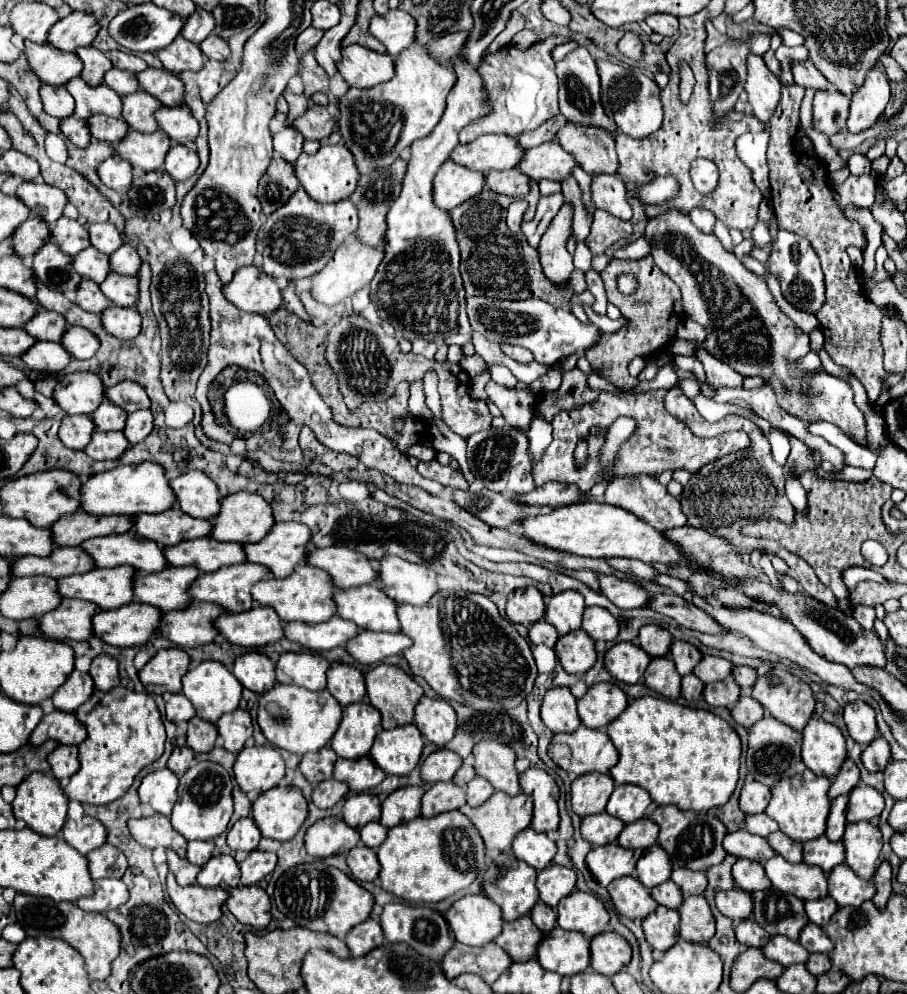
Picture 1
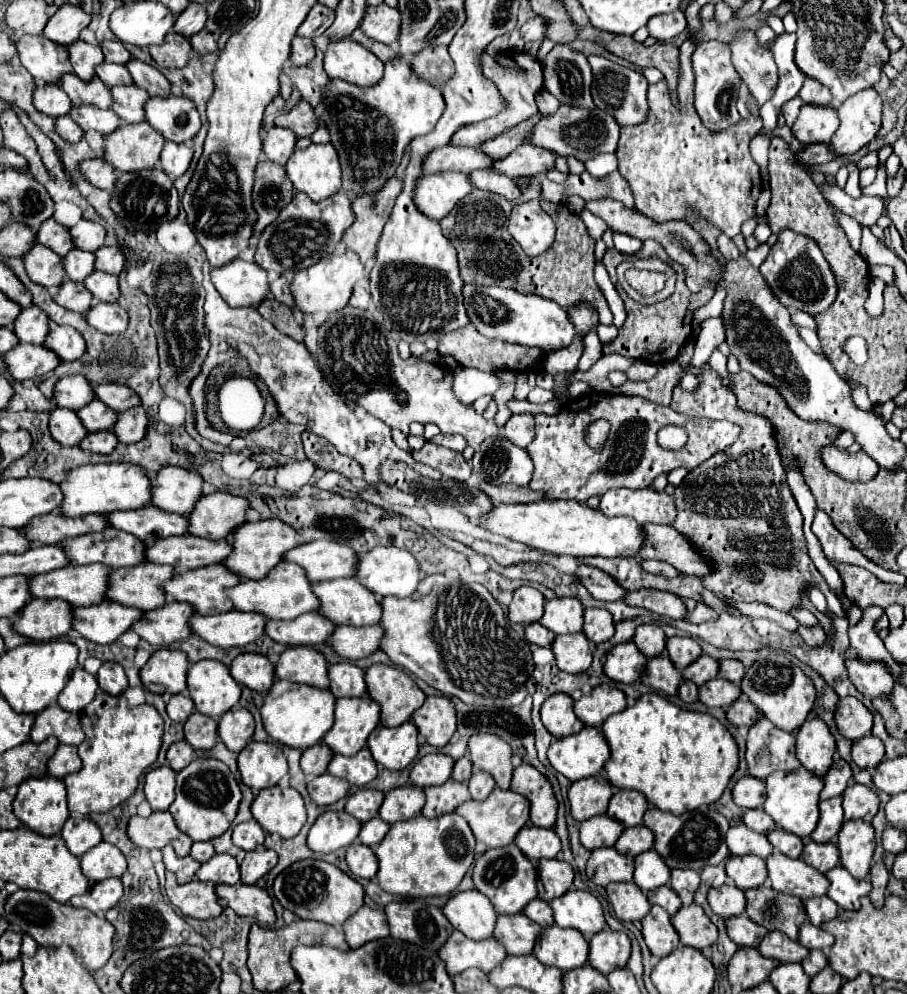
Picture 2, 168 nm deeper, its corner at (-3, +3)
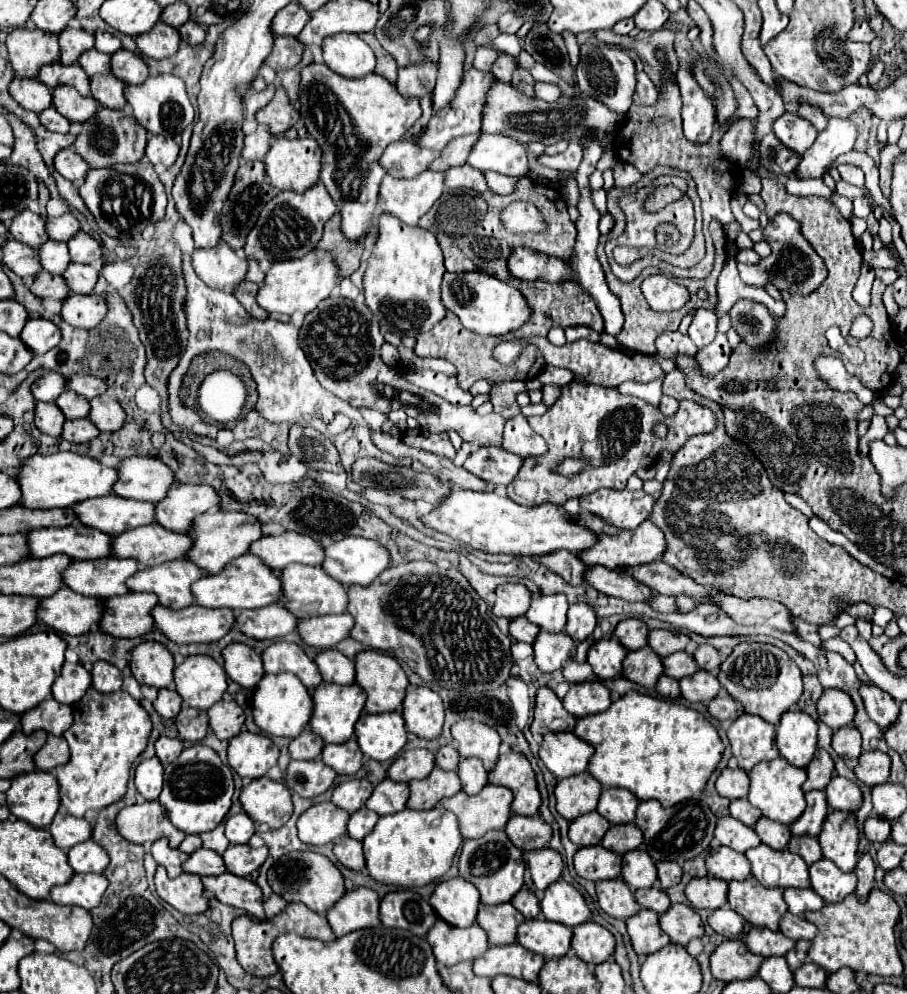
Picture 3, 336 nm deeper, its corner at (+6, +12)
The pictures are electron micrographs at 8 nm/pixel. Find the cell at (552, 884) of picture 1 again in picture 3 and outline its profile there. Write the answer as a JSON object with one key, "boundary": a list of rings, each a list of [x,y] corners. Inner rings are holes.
{"boundary":[[[539,848],[539,850],[529,850],[525,852],[525,862],[529,866],[535,892],[543,892],[547,886],[557,882],[563,870],[563,860],[559,852],[553,848]]]}

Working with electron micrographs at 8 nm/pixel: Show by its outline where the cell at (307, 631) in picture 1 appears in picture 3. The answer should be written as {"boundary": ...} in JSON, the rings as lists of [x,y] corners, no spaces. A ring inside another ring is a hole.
{"boundary":[[[279,604],[261,610],[241,610],[237,616],[237,628],[255,640],[283,638],[285,634],[295,632],[297,624],[299,618]]]}

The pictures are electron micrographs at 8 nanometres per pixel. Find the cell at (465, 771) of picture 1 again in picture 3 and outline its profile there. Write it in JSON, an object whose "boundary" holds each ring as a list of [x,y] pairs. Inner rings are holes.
{"boundary":[[[443,746],[437,754],[435,754],[435,764],[441,768],[441,770],[457,770],[457,764],[459,764],[461,756],[457,752],[455,746]]]}

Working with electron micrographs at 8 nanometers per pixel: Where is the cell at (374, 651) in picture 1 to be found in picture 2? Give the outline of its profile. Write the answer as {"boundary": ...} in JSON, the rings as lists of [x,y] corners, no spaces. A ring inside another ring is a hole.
{"boundary":[[[370,625],[370,627],[336,627],[334,635],[330,637],[332,649],[346,659],[362,659],[368,657],[370,653],[380,649],[380,639],[384,631],[380,625]]]}

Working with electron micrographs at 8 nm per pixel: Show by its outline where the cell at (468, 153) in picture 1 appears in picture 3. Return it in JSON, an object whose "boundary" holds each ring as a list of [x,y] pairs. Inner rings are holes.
{"boundary":[[[397,140],[387,146],[385,154],[381,156],[381,166],[385,166],[385,170],[395,178],[415,178],[439,156],[441,152],[427,150],[415,140]]]}

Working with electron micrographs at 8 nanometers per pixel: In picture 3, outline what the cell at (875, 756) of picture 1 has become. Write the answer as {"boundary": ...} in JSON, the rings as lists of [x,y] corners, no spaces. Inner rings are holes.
{"boundary":[[[845,726],[833,734],[833,750],[841,758],[857,758],[861,754],[861,734],[855,726]]]}

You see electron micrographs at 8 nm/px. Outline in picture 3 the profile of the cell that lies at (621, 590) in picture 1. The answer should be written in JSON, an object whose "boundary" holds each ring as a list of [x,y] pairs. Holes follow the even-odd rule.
{"boundary":[[[557,550],[553,554],[541,556],[539,562],[549,566],[549,570],[559,574],[571,586],[583,584],[585,582],[585,570],[589,568],[587,564],[583,564],[583,560],[577,554],[573,554],[569,550]]]}

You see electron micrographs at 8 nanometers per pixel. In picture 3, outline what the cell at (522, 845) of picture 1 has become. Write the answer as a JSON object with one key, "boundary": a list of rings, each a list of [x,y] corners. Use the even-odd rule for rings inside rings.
{"boundary":[[[511,816],[505,832],[519,850],[545,848],[551,840],[551,826],[541,816]]]}

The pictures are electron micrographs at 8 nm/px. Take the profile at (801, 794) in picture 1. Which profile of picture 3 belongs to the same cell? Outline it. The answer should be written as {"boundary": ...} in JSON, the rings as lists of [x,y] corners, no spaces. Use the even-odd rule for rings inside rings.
{"boundary":[[[775,758],[769,762],[759,762],[757,766],[753,766],[753,770],[749,772],[751,778],[751,790],[747,800],[757,806],[763,816],[777,820],[781,824],[793,824],[805,810],[805,796],[803,796],[803,782],[807,778],[807,772],[803,768],[791,766],[789,762],[785,762],[785,758]]]}

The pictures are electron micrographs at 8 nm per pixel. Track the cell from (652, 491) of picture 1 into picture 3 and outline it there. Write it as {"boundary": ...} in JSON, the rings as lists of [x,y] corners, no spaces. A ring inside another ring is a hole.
{"boundary":[[[601,488],[581,498],[581,508],[605,518],[609,524],[633,530],[645,522],[655,506],[655,498],[643,490],[609,490]]]}

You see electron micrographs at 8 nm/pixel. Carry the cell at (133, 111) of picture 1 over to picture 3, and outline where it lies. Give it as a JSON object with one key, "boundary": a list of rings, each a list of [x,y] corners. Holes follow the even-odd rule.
{"boundary":[[[113,74],[93,76],[91,78],[91,96],[99,100],[101,106],[113,108],[113,110],[125,110],[127,98],[125,98],[125,82]]]}

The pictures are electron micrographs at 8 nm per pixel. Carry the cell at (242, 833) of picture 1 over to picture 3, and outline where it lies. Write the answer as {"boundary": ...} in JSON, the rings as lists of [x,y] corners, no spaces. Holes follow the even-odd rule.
{"boundary":[[[241,812],[233,818],[229,818],[225,822],[225,836],[229,838],[229,842],[233,844],[247,844],[249,838],[255,834],[255,828],[253,828],[253,820]]]}

